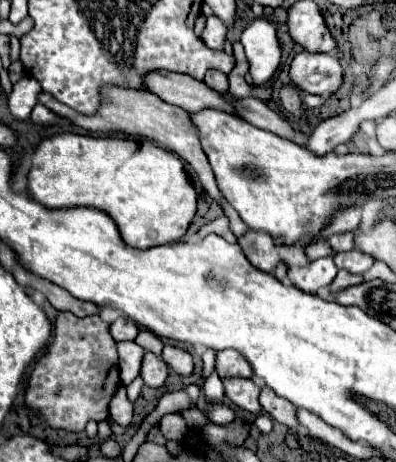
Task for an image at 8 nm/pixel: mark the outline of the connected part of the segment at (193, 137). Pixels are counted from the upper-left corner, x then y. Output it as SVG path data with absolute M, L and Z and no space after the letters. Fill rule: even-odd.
M107 85L103 87L103 101L101 101L101 107L97 113L93 115L83 115L75 109L69 109L65 105L61 105L53 95L41 91L39 93L39 103L45 105L49 111L53 111L55 115L59 117L65 117L69 119L73 125L89 131L89 133L123 133L123 135L133 135L133 137L149 137L151 141L155 141L159 147L167 149L167 151L173 151L175 155L179 155L201 179L201 185L203 189L223 205L225 209L225 215L231 219L231 229L233 233L239 237L243 233L247 233L247 225L239 219L239 215L221 199L221 193L217 189L217 183L215 183L215 177L213 177L213 171L211 171L211 165L199 145L199 137L197 137L197 131L193 127L193 123L189 121L189 113L179 109L179 107L171 107L169 103L163 103L157 95L149 93L149 91L137 91L137 89L127 89L127 87L119 87L119 85Z

